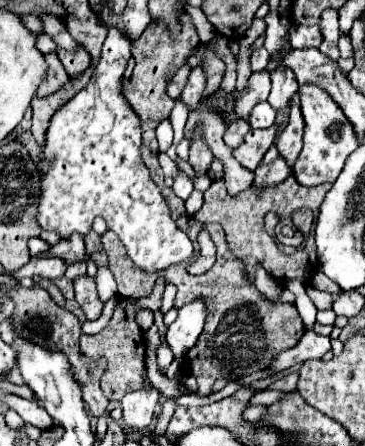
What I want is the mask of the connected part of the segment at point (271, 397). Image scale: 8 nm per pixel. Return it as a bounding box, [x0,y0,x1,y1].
[251,390,284,405]

